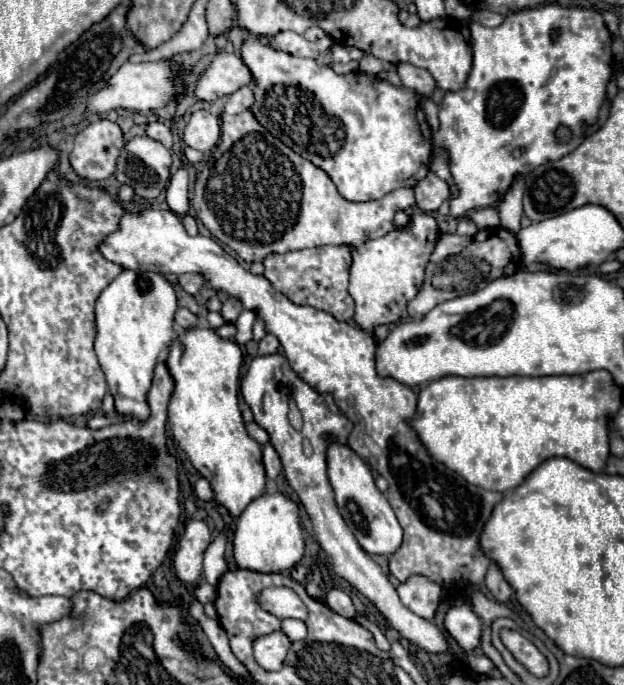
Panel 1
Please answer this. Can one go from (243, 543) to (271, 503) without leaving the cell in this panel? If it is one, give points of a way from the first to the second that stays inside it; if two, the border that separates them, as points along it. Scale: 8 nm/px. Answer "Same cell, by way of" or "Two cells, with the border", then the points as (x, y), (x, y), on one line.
Same cell, by way of (261, 529)

